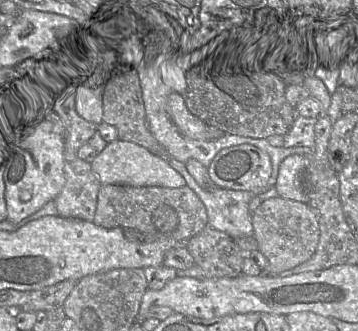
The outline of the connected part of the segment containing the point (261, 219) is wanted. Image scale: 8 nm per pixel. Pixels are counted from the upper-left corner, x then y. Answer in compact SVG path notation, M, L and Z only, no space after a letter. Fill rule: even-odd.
M281 196L266 199L252 213L252 225L258 249L269 259L267 273L271 275L279 275L306 262L319 244L319 220L306 202Z

